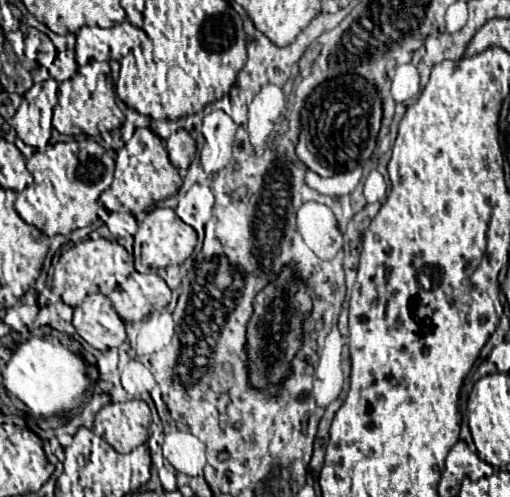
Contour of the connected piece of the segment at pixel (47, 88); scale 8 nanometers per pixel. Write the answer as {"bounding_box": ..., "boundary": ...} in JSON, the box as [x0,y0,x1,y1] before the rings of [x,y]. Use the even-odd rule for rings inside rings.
{"bounding_box":[24,79,59,117],"boundary":[[[48,79],[42,83],[34,84],[24,95],[28,97],[28,101],[42,101],[44,105],[44,115],[50,113],[53,117],[53,110],[58,102],[59,84],[54,79]]]}

